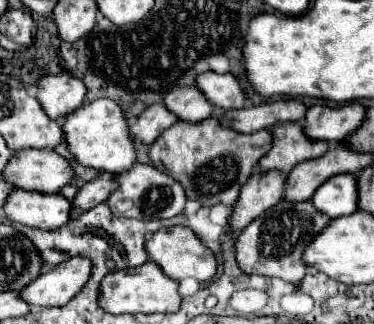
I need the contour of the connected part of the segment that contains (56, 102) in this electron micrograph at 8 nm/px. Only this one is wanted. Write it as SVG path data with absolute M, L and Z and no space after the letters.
M69 72L57 76L43 76L39 80L39 102L51 120L63 118L83 106L87 86Z

